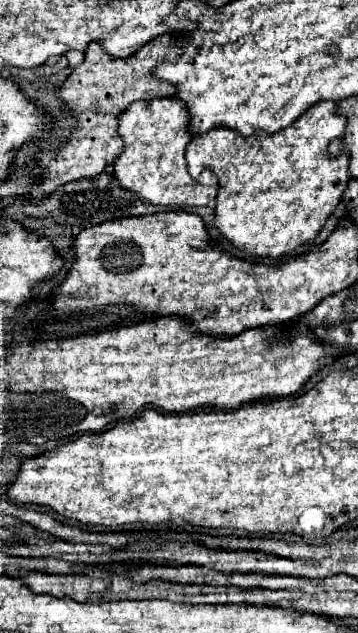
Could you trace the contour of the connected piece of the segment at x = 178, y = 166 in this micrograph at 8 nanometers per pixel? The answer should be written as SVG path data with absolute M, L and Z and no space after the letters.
M174 97L136 101L122 115L118 133L126 147L114 161L114 177L122 187L136 193L152 205L164 207L198 207L214 203L218 193L218 177L212 171L204 171L198 179L192 179L186 169L184 151L192 141L188 133L188 109L174 101Z

